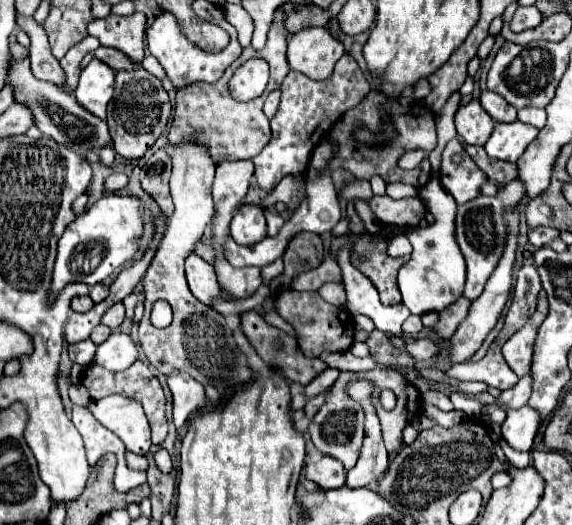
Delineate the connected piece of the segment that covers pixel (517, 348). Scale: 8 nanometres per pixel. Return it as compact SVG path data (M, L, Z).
M540 291L538 295L538 309L536 313L528 319L528 323L518 329L504 345L502 345L502 355L506 363L514 369L518 377L524 377L530 371L530 357L534 353L534 341L536 341L536 331L544 317L548 315L548 301L546 293Z

